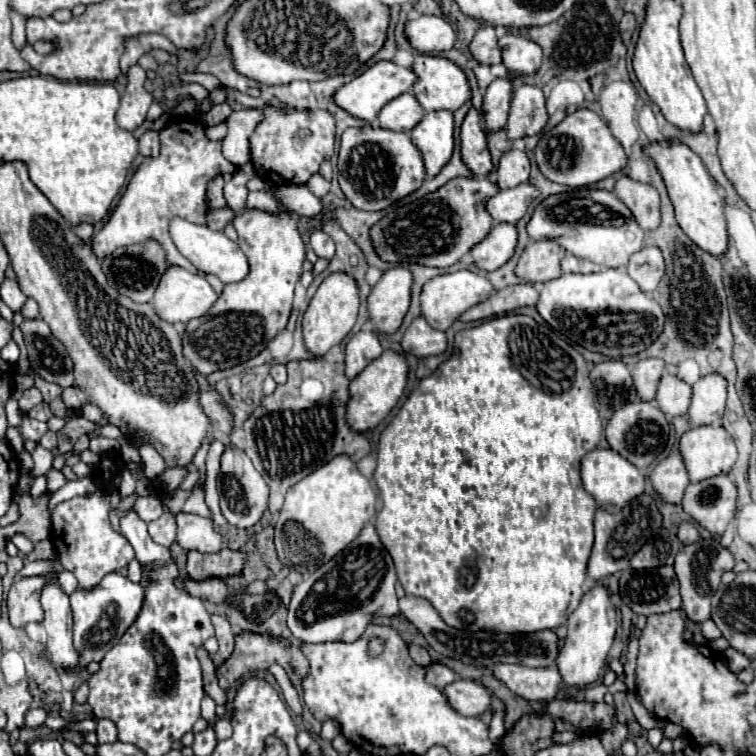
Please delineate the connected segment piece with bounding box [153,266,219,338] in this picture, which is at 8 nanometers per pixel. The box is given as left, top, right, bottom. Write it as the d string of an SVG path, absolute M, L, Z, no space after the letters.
M169 266L167 272L163 274L157 290L155 290L155 296L153 296L153 308L157 310L157 314L167 320L167 322L173 324L178 332L180 338L185 333L187 322L193 320L193 318L201 318L209 312L209 308L213 306L213 302L217 302L219 294L211 288L209 282L205 282L203 276L197 276L197 274L191 274L179 266Z

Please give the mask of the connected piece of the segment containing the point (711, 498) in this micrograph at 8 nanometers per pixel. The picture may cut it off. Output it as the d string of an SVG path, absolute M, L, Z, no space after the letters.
M727 474L693 482L687 486L681 506L711 534L721 536L727 524L735 518L737 486Z

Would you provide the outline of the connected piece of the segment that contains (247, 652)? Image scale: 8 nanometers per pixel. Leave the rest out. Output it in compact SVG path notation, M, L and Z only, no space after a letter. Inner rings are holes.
M239 632L237 638L235 638L235 650L233 654L217 668L217 680L219 680L219 686L221 688L229 688L233 682L241 680L245 676L245 672L249 670L267 670L271 664L281 664L287 674L293 678L293 684L299 684L299 678L307 672L307 658L301 654L299 648L295 648L293 644L277 638L277 636L271 636L271 634L257 634L257 632ZM289 666L297 666L297 672L293 672Z

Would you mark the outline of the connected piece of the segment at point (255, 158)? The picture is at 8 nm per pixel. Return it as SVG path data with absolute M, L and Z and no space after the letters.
M265 108L265 120L251 136L251 162L257 176L277 184L305 184L319 172L321 162L331 160L335 146L335 118L329 110L289 110Z

